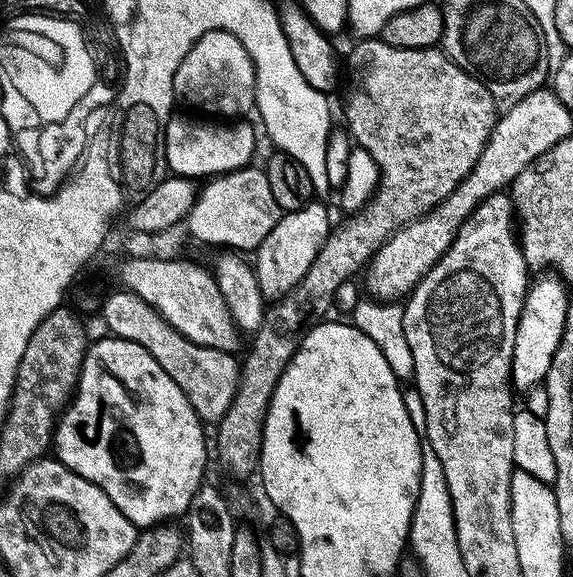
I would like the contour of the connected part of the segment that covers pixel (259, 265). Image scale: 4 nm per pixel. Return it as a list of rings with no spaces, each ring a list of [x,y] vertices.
[[[309,203],[293,213],[284,213],[280,221],[262,239],[262,243],[254,251],[254,268],[258,287],[262,287],[262,295],[265,299],[279,299],[287,296],[288,292],[299,283],[302,275],[310,271],[310,263],[314,263],[314,255],[322,247],[322,243],[329,235],[328,209],[324,205]]]

